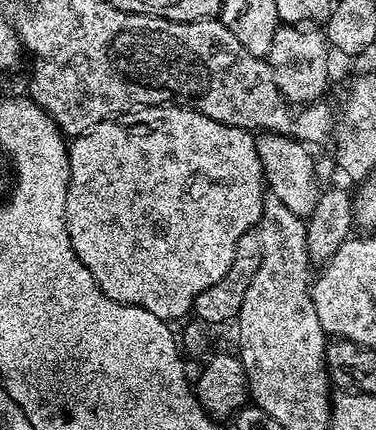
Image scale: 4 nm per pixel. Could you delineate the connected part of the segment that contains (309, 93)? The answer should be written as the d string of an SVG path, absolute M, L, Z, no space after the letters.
M280 25L277 33L273 33L273 45L269 45L269 53L265 56L273 73L273 81L280 95L291 105L306 105L320 102L327 91L327 70L331 67L331 55L326 34L319 29L308 29L303 25Z

